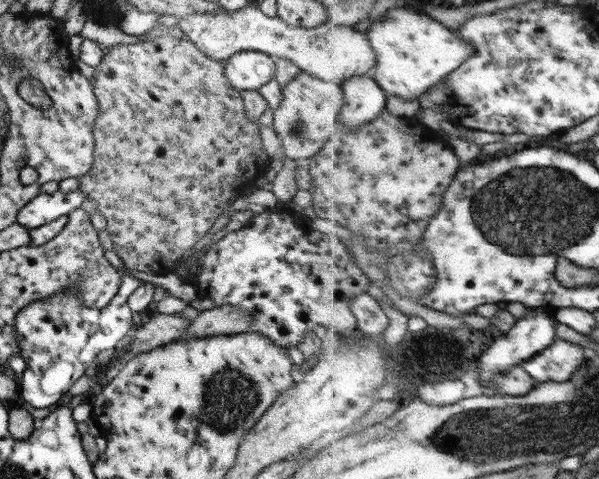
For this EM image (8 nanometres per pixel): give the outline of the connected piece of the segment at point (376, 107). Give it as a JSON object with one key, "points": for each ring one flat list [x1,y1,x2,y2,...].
{"points":[[361,75,343,81,346,94,343,128,356,129,373,122,387,110,388,93,371,75]]}

